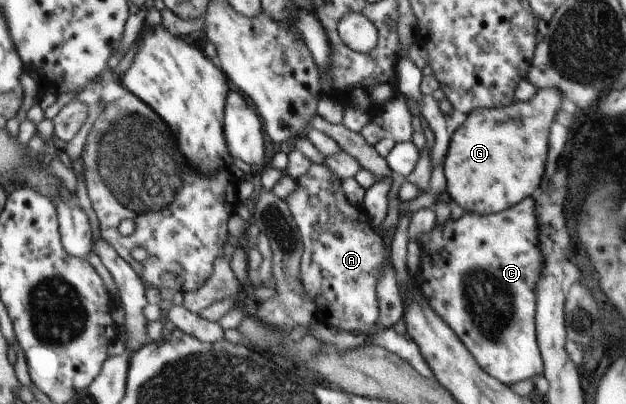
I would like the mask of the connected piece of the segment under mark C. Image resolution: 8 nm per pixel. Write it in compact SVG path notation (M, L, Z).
M525 199L521 201L517 207L509 209L493 215L479 215L473 213L466 213L459 219L449 219L442 225L437 225L429 235L425 235L425 243L422 247L422 261L421 261L421 273L417 278L418 287L423 293L425 299L431 299L433 307L437 314L447 323L468 351L471 351L477 361L481 363L481 367L485 367L485 371L489 371L493 377L497 377L499 381L507 383L507 385L513 385L513 383L519 383L519 381L525 381L537 373L541 373L541 359L539 345L536 343L536 284L540 282L541 271L544 270L544 253L539 247L539 221L536 220L536 213L533 213L533 201L531 199Z

